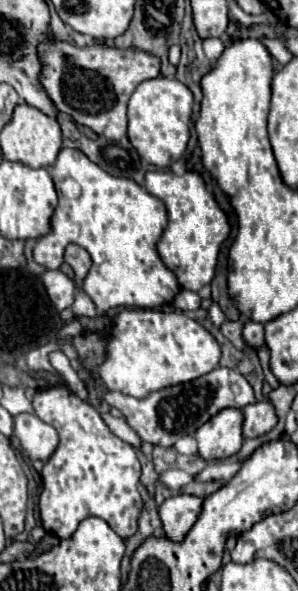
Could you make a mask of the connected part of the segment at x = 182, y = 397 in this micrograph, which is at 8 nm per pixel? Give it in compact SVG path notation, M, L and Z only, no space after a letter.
M222 366L214 368L212 372L192 382L170 386L160 392L152 392L144 400L120 394L120 392L108 392L104 400L124 414L128 426L140 436L142 442L160 444L160 446L174 446L178 438L192 436L204 422L208 422L212 416L216 416L224 408L244 408L256 402L248 380L240 372L232 368L222 368Z

